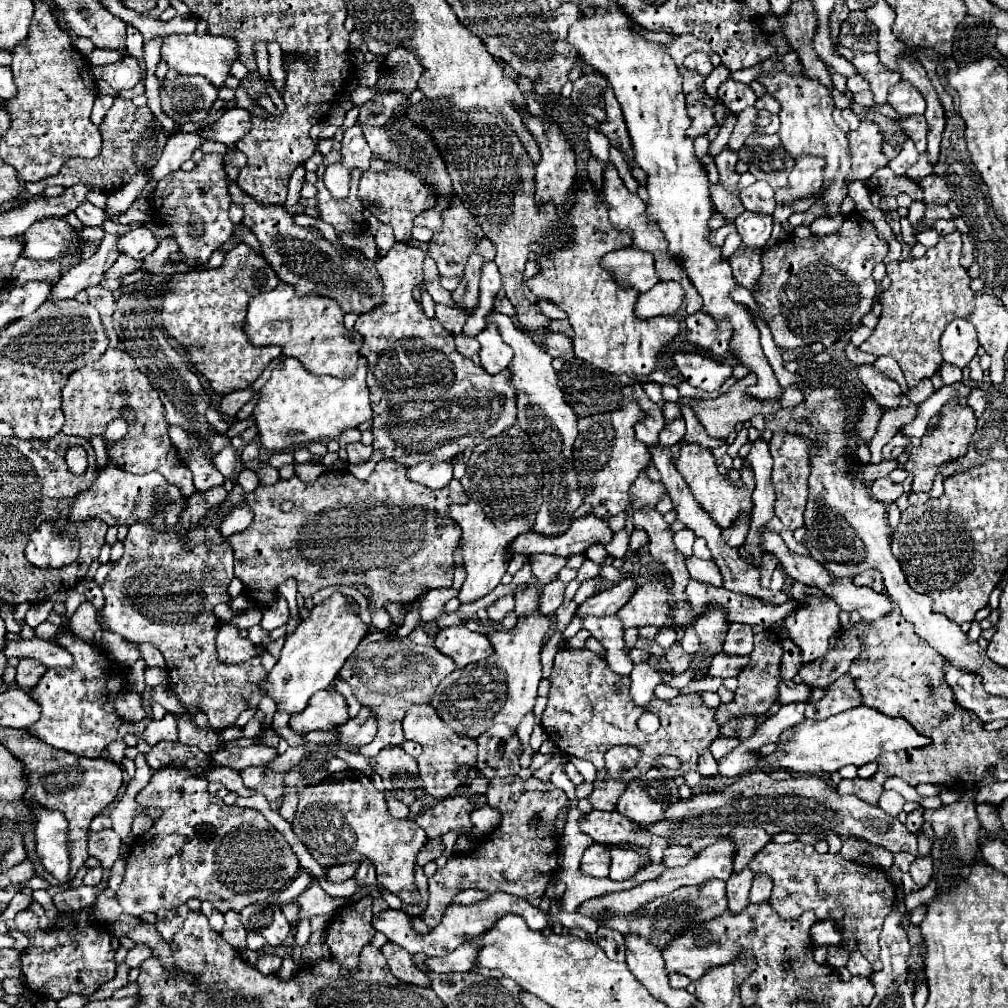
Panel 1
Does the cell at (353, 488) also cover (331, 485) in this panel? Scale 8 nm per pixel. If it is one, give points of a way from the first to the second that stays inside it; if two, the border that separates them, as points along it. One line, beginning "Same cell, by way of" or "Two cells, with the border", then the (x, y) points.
Same cell, by way of (342, 482)

